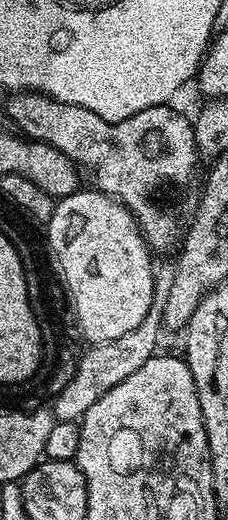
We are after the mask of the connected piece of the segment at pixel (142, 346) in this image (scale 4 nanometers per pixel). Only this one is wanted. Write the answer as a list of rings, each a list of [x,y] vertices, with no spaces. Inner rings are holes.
[[[163,294],[154,295],[152,304],[144,315],[142,322],[135,330],[128,331],[121,338],[100,341],[89,346],[89,350],[80,355],[78,359],[75,377],[54,397],[51,411],[56,421],[80,421],[87,410],[91,408],[107,392],[123,382],[131,374],[135,374],[143,366],[144,362],[156,355],[159,332],[163,330],[162,322],[164,303]]]

